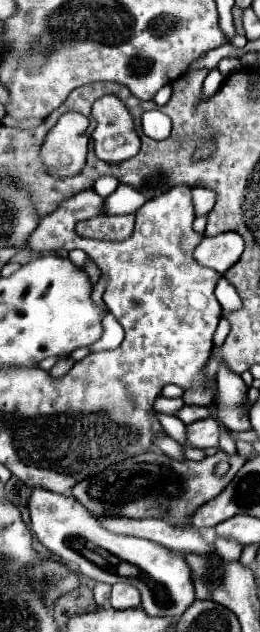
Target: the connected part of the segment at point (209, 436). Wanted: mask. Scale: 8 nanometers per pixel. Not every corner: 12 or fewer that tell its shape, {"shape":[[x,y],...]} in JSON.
{"shape":[[214,419],[188,425],[188,443],[218,447],[222,427]]}

